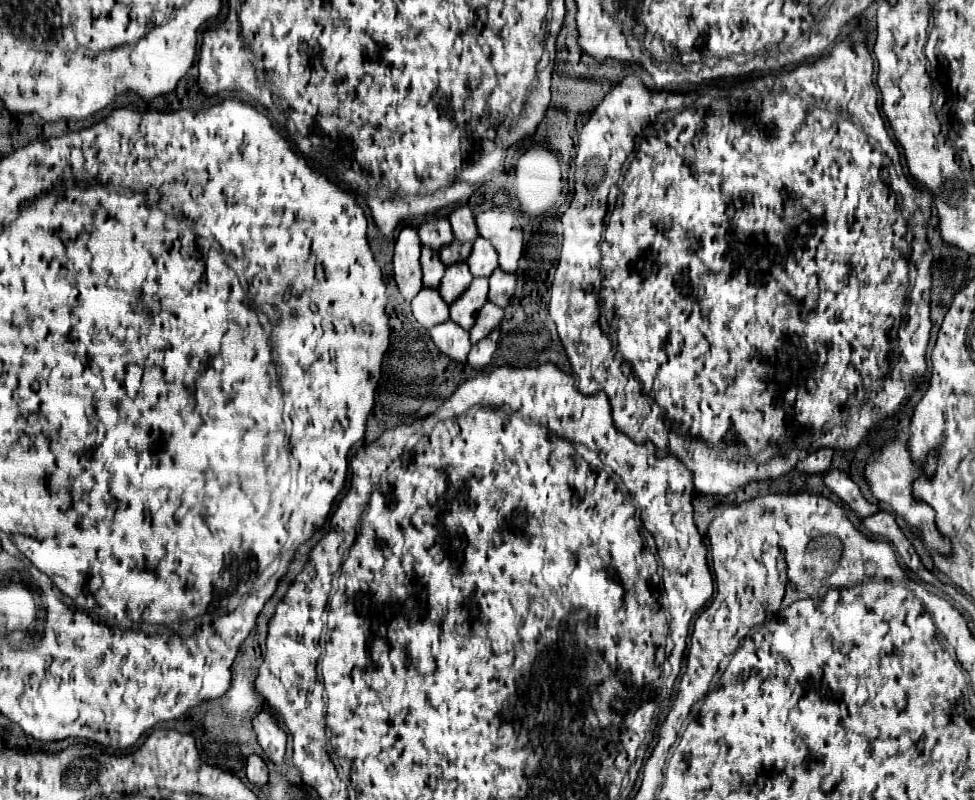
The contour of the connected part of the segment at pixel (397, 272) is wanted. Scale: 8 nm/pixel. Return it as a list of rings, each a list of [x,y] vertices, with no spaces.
[[[404,227],[396,239],[394,249],[394,279],[406,301],[412,301],[414,295],[422,289],[422,271],[420,271],[420,239],[416,227]]]

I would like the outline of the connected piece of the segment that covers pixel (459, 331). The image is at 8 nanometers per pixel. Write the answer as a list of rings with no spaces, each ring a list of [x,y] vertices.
[[[446,321],[438,327],[432,327],[430,331],[432,341],[436,343],[436,347],[450,359],[458,361],[458,363],[466,363],[468,351],[472,347],[470,343],[470,335],[466,329],[458,327],[458,323],[454,321]]]

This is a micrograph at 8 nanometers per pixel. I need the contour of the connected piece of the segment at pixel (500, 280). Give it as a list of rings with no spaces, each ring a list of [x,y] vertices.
[[[496,269],[494,275],[490,277],[490,293],[488,293],[488,301],[492,301],[498,307],[506,307],[516,291],[516,281],[518,277],[512,273],[504,273],[502,269]]]

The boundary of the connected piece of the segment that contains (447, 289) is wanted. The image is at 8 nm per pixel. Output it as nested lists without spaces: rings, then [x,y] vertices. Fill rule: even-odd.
[[[458,263],[458,267],[448,267],[448,269],[446,269],[446,275],[444,275],[444,279],[442,279],[438,291],[440,291],[442,299],[444,299],[448,305],[452,305],[452,303],[470,287],[472,279],[474,279],[474,277],[470,275],[466,263]]]

